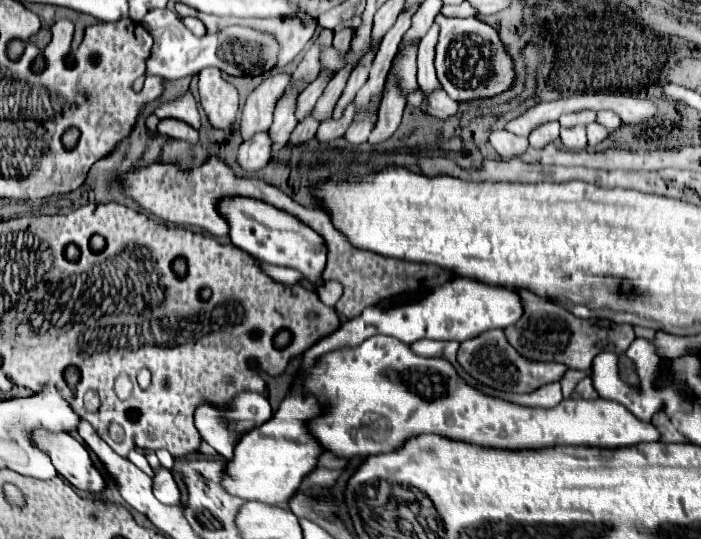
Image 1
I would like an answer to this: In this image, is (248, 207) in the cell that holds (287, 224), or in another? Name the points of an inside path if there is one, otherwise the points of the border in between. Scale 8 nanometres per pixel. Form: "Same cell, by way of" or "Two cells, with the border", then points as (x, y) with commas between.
Same cell, by way of (268, 219)

